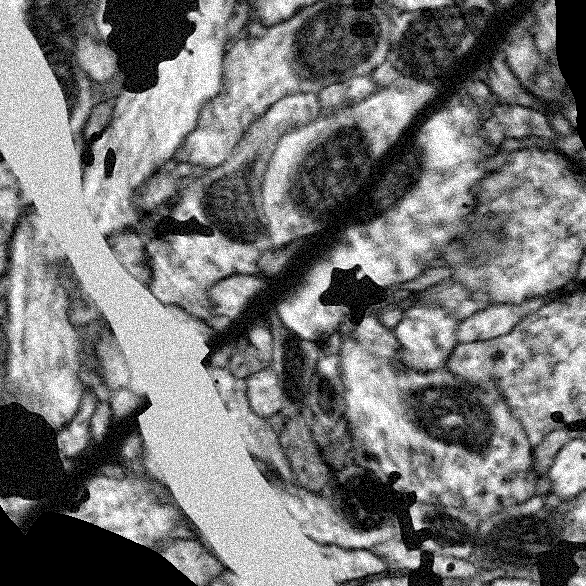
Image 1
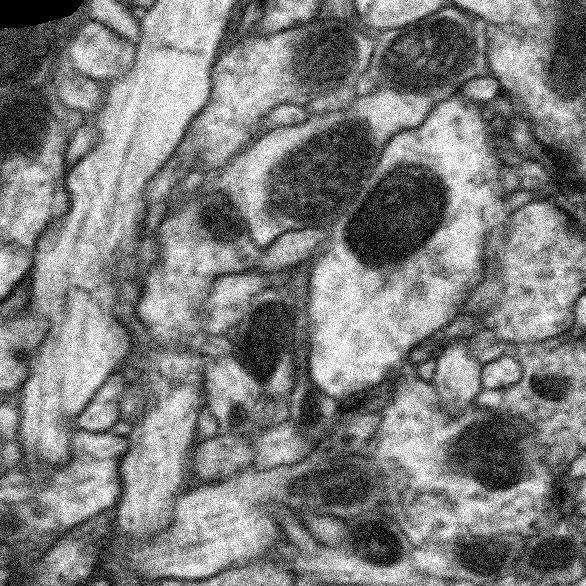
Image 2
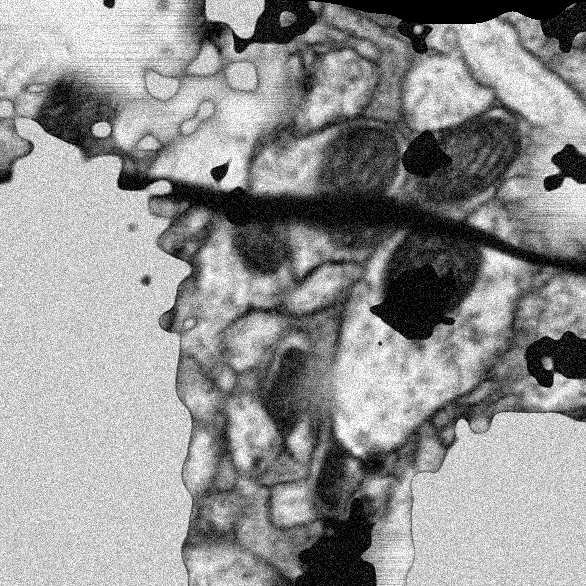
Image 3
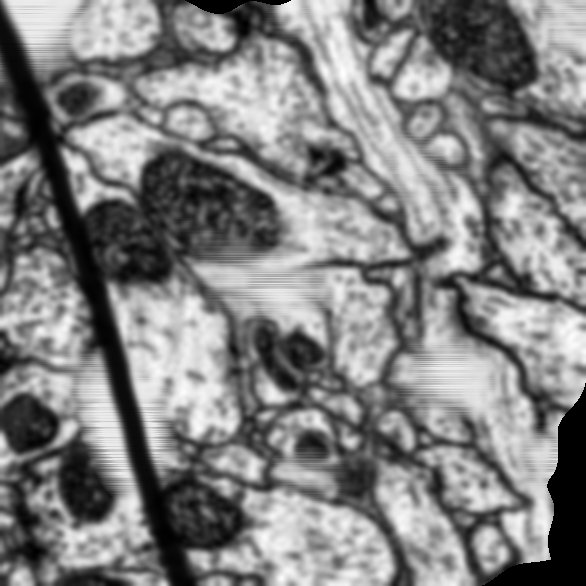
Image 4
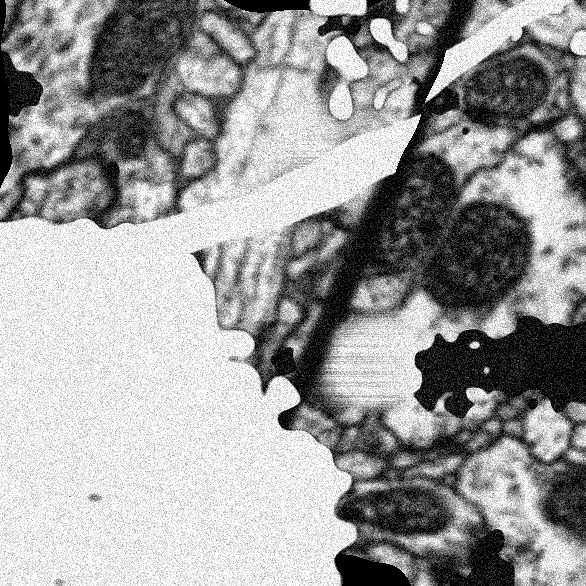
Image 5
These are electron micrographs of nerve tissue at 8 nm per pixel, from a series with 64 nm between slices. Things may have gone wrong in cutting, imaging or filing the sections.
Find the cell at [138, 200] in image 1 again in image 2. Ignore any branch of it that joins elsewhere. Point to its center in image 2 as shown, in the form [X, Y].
[161, 186]

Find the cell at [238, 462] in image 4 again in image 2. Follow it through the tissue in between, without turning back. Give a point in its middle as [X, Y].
[279, 444]

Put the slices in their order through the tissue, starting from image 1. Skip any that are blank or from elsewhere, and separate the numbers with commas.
1, 3, 2, 5, 4

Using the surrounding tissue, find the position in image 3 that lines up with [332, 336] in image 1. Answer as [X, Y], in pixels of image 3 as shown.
[388, 456]

